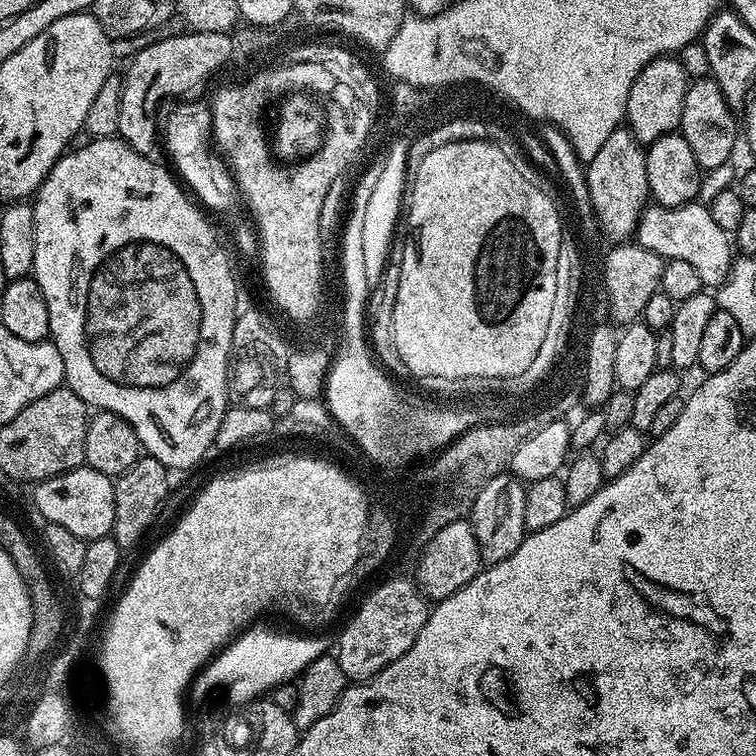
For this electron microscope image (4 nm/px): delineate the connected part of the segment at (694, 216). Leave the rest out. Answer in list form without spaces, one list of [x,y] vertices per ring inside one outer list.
[[[700,202],[683,204],[677,208],[663,208],[658,203],[645,207],[644,213],[640,216],[639,222],[636,224],[634,233],[635,243],[642,245],[646,250],[654,250],[654,254],[663,256],[665,261],[681,260],[694,266],[694,271],[698,274],[701,285],[719,286],[727,280],[730,270],[734,263],[734,240],[726,231],[722,230],[722,226],[718,226],[718,222],[714,222],[714,217],[710,214],[707,206]]]

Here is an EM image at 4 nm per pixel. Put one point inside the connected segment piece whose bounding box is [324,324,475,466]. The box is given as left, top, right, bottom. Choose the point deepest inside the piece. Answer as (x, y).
(393, 429)

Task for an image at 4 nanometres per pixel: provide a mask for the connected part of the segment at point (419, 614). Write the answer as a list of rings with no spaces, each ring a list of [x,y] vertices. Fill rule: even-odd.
[[[396,576],[393,580],[388,580],[385,584],[378,585],[361,602],[360,609],[353,614],[352,621],[345,626],[344,633],[340,636],[340,649],[337,650],[336,648],[334,655],[336,661],[342,666],[342,674],[346,674],[349,681],[352,682],[371,680],[383,668],[390,666],[390,662],[402,658],[402,654],[406,654],[406,650],[410,650],[410,646],[414,646],[422,626],[428,621],[429,611],[429,601],[424,593],[420,591],[415,579],[408,578],[408,580],[403,580],[402,577]]]

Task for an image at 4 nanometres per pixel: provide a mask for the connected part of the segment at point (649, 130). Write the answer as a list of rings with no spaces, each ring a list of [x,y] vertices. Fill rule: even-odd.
[[[671,55],[651,60],[642,70],[642,74],[634,78],[634,86],[630,86],[630,98],[626,102],[626,124],[641,144],[653,144],[658,138],[679,129],[682,102],[686,98],[689,83],[687,70],[680,64],[679,59]]]

